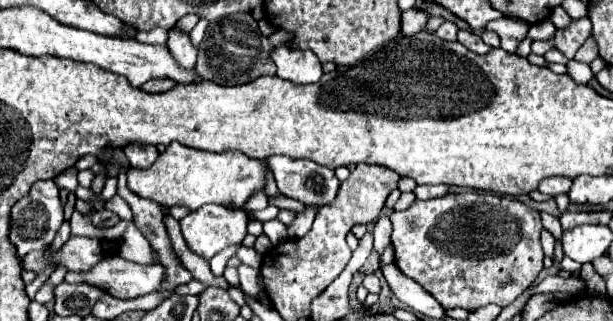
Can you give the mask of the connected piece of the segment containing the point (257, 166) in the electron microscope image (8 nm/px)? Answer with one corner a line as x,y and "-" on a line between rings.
179,142
169,144
153,162
153,166
141,170
129,166
127,170
127,186
131,192
155,200
159,206
187,206
189,210
197,210
205,204
233,204
241,208
249,200
249,196
259,188
265,188
265,170
267,164
263,160
253,160
243,156
241,152
205,152
183,146

